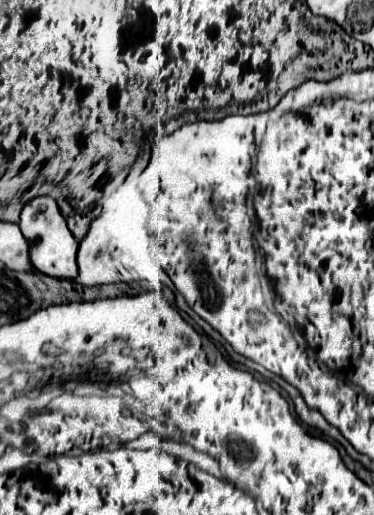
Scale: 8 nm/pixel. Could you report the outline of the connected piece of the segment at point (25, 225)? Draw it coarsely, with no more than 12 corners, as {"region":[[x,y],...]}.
{"region":[[52,197],[28,201],[20,229],[34,267],[76,279],[78,241]]}

